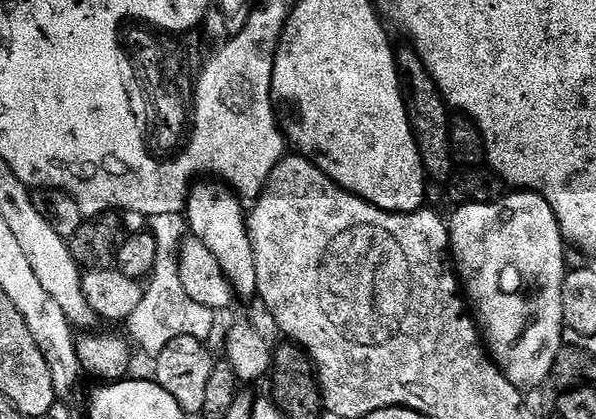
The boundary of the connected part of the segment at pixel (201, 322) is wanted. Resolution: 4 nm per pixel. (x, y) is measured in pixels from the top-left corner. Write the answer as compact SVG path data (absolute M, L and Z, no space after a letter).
M157 234L157 259L151 277L145 286L143 300L139 300L139 308L131 312L127 329L128 337L134 343L138 342L150 356L161 353L171 340L176 338L200 338L209 340L213 334L214 311L203 308L203 304L195 304L191 296L183 289L183 284L179 281L177 268L177 252L181 249L183 241L182 235L177 234Z

